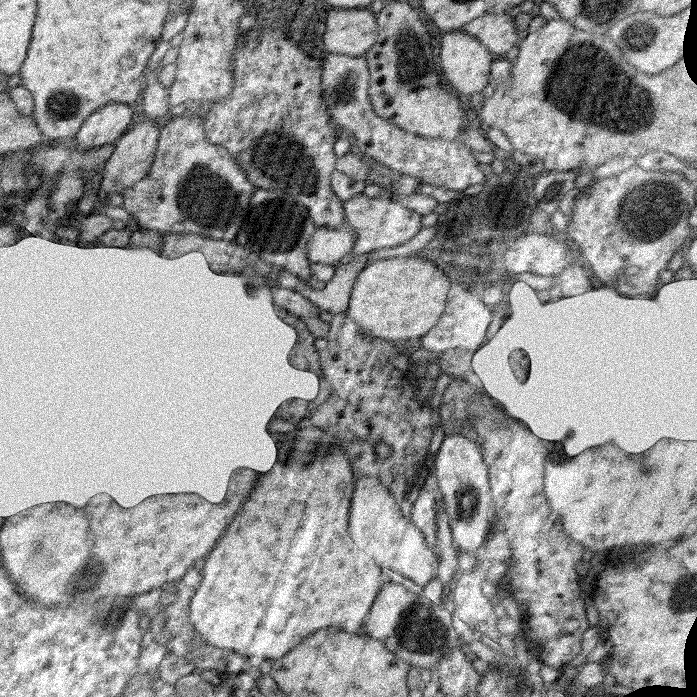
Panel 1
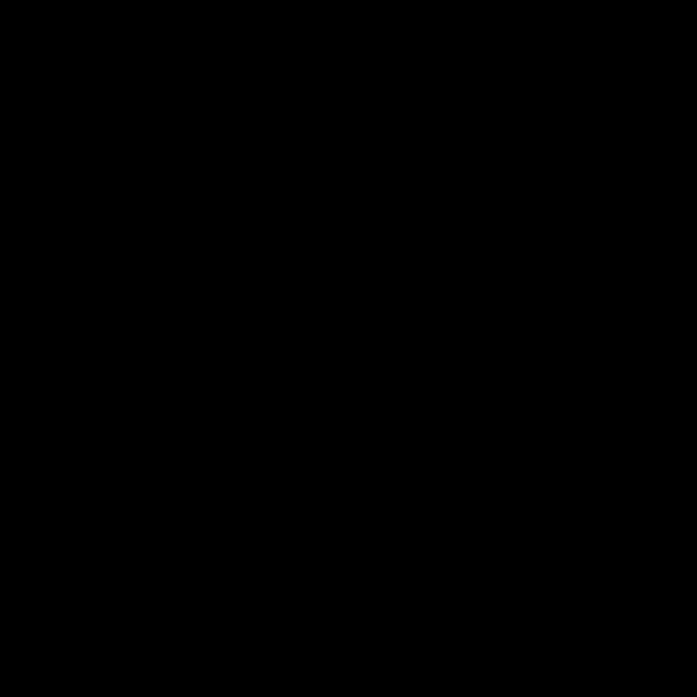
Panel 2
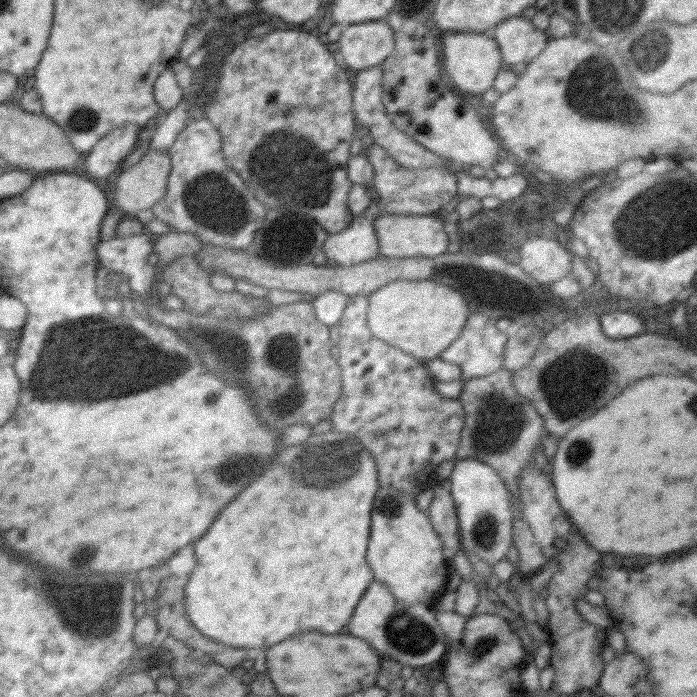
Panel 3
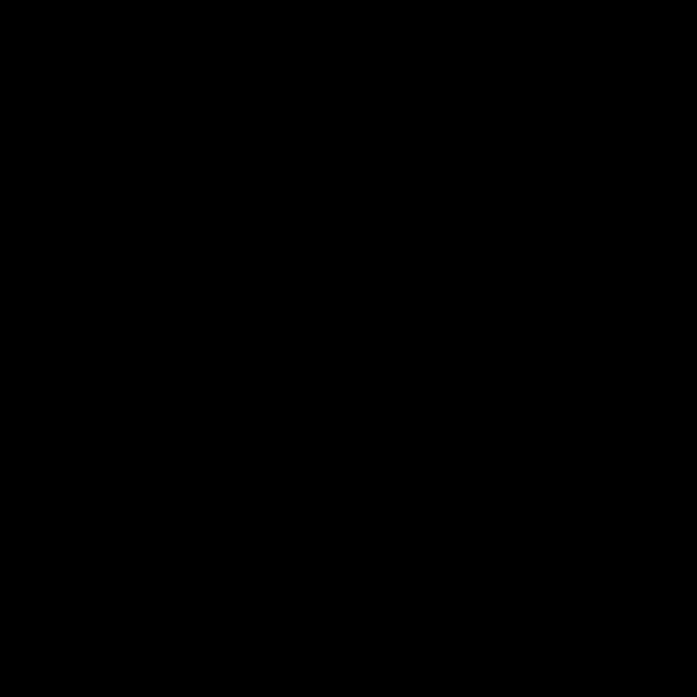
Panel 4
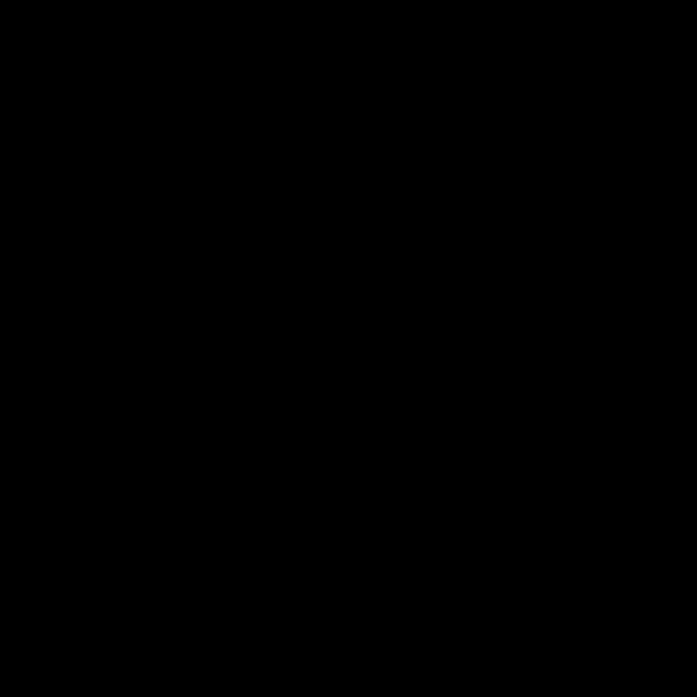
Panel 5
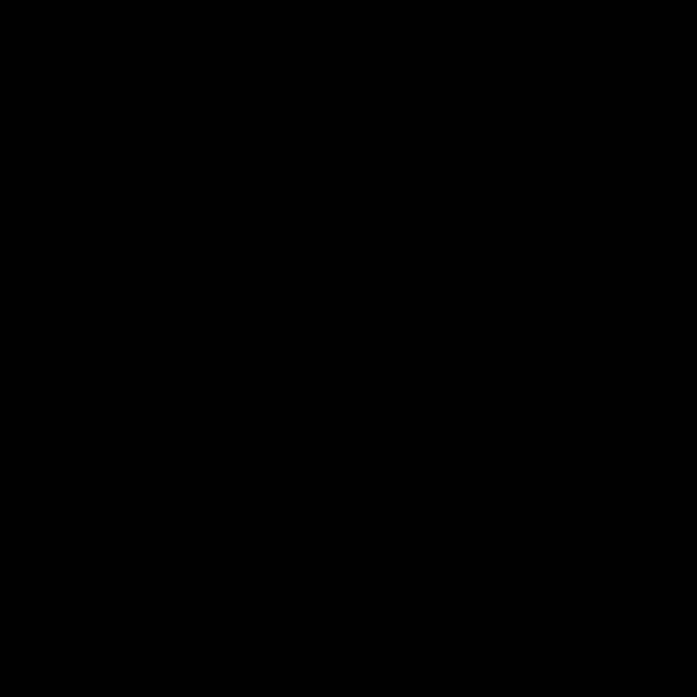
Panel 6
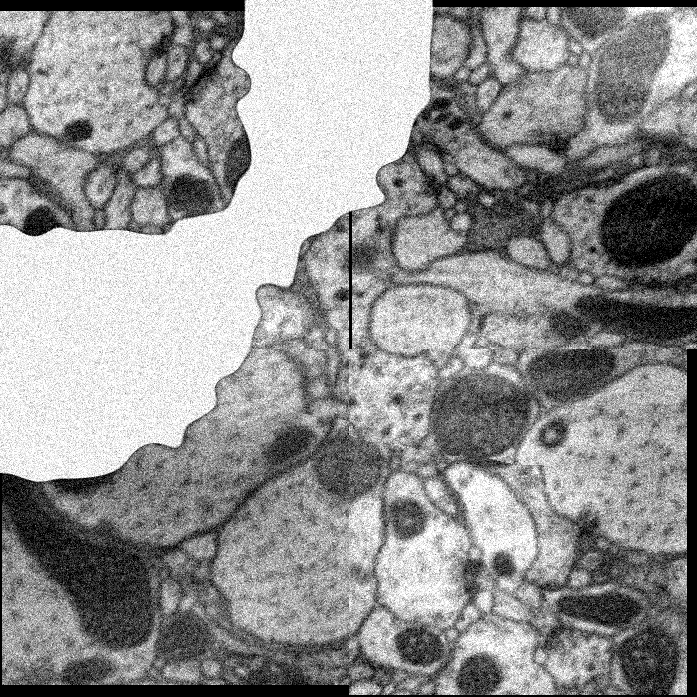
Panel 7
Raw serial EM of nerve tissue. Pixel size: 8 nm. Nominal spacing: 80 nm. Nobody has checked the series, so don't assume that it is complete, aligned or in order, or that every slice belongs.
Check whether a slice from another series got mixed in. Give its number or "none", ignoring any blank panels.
none

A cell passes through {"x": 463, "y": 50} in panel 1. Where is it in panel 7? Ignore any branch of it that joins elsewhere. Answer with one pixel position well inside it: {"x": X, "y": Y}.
{"x": 440, "y": 43}

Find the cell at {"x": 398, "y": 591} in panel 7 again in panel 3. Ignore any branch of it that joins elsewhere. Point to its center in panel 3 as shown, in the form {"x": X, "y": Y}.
{"x": 405, "y": 549}

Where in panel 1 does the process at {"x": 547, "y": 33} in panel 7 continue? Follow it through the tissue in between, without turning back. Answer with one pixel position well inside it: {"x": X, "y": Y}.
{"x": 498, "y": 32}

